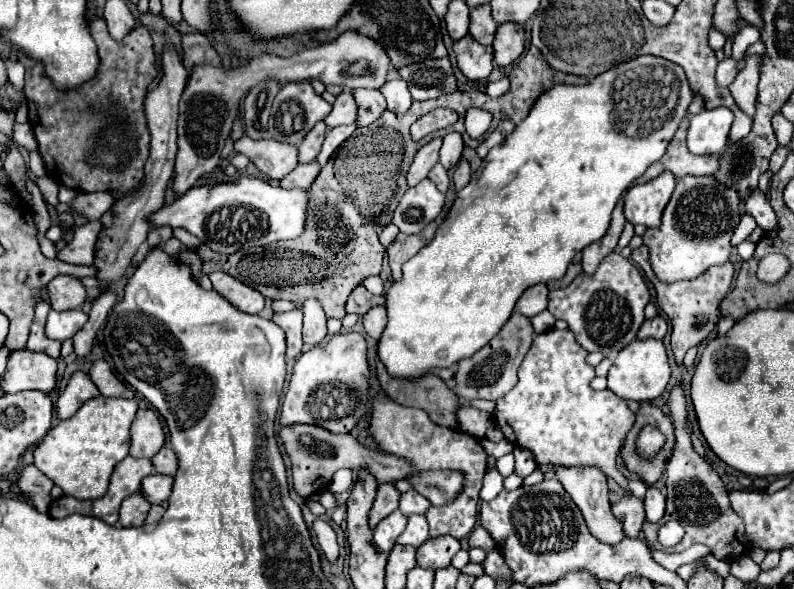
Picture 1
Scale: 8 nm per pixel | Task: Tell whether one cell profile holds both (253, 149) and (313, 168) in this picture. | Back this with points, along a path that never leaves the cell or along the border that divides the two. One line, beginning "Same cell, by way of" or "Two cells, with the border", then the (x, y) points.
Two cells, with the border (277, 183), (278, 181), (281, 181), (285, 176), (288, 176), (289, 172), (292, 172), (297, 167), (297, 164), (300, 163)

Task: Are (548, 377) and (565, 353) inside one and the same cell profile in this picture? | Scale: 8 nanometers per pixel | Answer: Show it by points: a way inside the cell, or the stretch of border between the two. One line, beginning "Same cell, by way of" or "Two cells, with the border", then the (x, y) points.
Same cell, by way of (551, 377)

